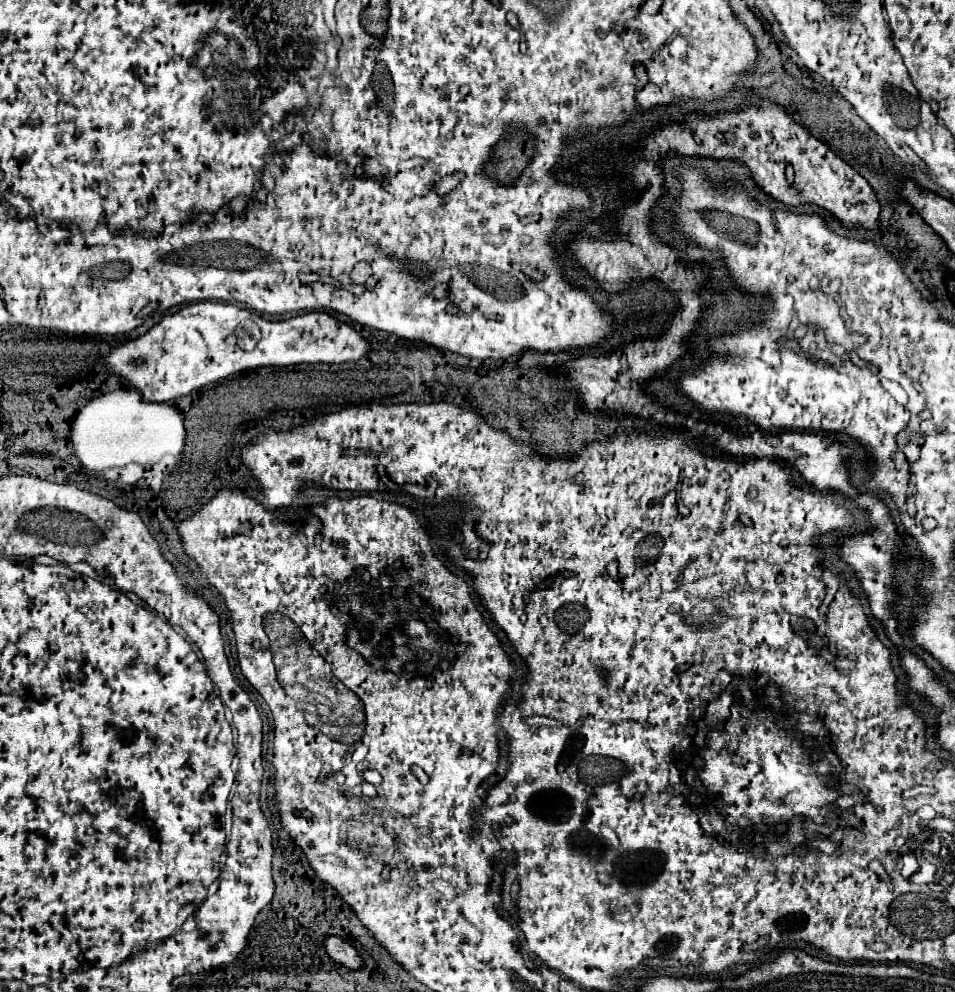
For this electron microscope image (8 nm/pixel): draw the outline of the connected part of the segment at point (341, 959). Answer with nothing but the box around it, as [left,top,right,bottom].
[325,937,363,971]

